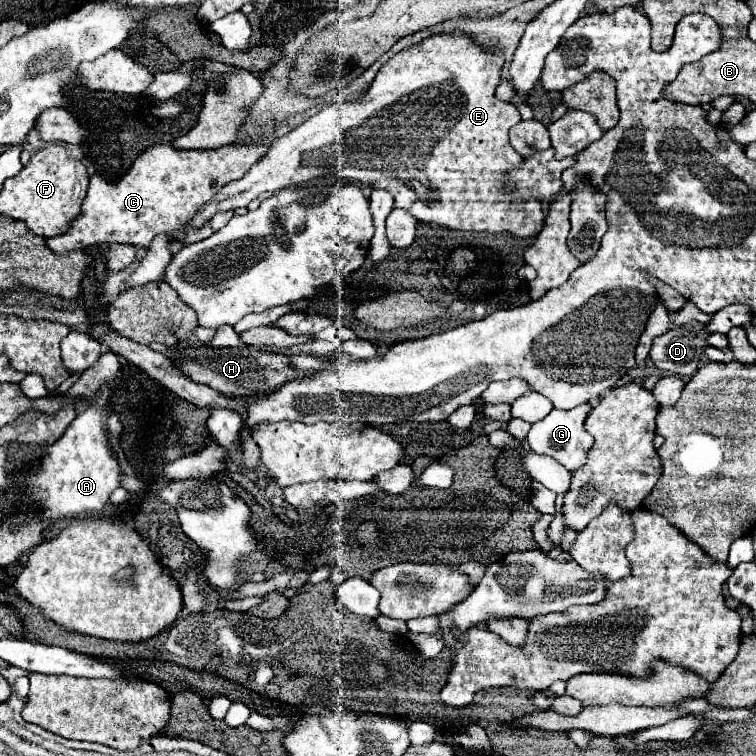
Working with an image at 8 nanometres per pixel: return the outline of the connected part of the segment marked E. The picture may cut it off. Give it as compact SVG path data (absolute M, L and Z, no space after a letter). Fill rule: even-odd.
M460 31L432 35L422 43L396 53L380 67L370 89L358 101L330 105L288 135L276 139L268 153L254 163L242 179L228 183L214 199L204 203L188 227L200 229L216 213L246 207L266 191L300 187L310 179L336 175L340 179L390 191L396 207L406 209L424 223L460 231L510 231L518 237L536 235L544 221L544 205L538 199L518 201L516 195L510 195L504 189L508 173L524 159L508 143L508 131L520 121L520 113L512 103L494 97L494 89L500 83L502 63L504 59L500 51L482 51Z

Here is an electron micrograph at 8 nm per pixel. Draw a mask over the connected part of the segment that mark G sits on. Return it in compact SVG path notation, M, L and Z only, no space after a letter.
M582 403L570 411L556 411L556 409L550 411L542 421L534 423L532 429L528 431L526 435L528 447L540 455L554 457L558 463L562 463L570 471L582 467L586 463L586 453L592 447L592 437L588 437L588 433L582 427L590 409L592 409L590 403Z

